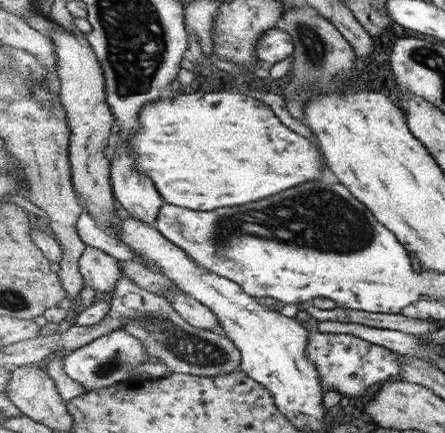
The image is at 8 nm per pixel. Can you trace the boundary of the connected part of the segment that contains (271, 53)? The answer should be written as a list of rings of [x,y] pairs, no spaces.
[[[276,27],[267,30],[256,43],[257,58],[272,65],[288,58],[295,48],[292,33]]]

